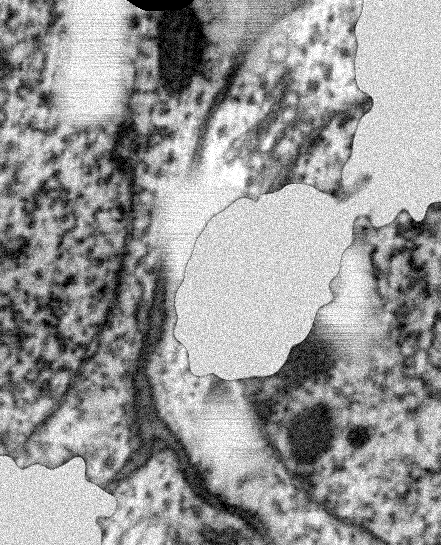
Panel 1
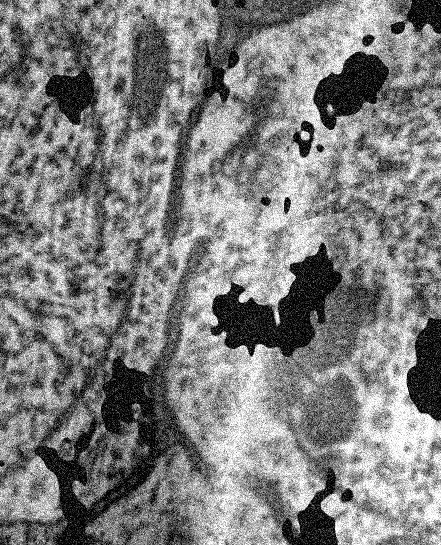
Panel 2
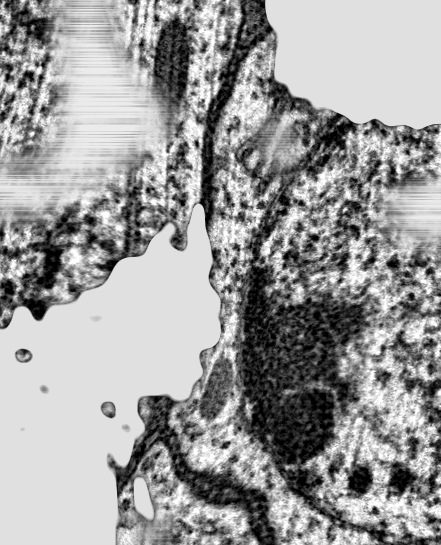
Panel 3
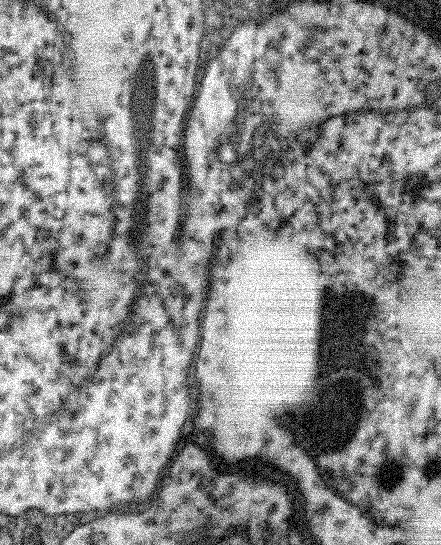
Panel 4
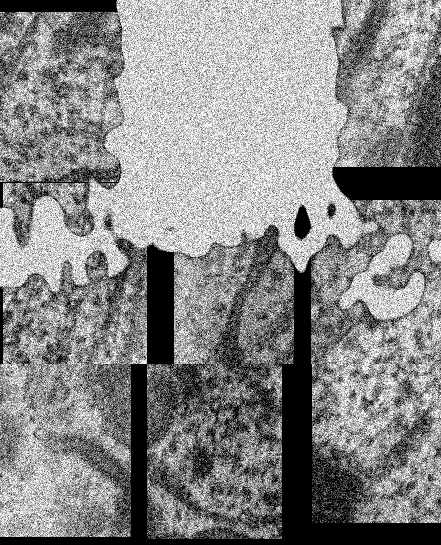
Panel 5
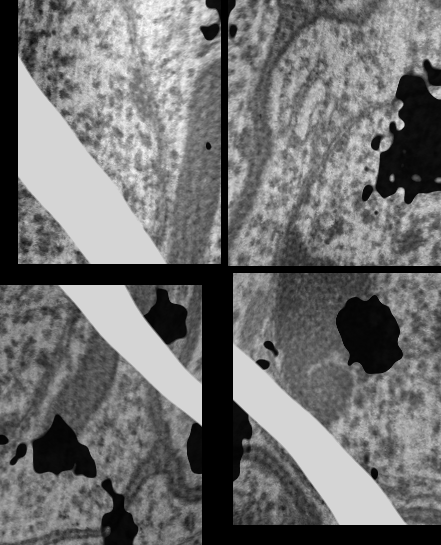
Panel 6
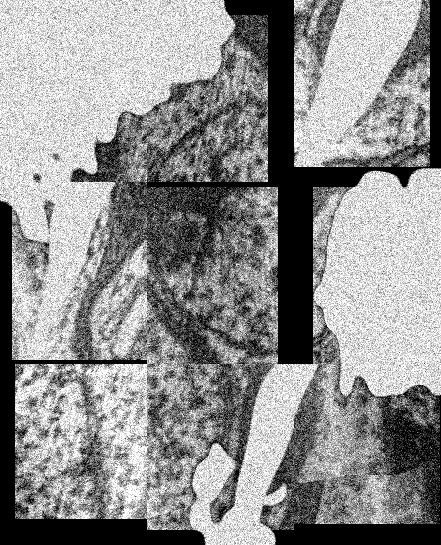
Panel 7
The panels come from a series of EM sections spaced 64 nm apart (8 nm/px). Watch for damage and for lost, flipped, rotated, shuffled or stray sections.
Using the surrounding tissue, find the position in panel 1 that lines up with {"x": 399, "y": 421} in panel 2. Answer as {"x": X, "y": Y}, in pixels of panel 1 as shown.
{"x": 378, "y": 437}

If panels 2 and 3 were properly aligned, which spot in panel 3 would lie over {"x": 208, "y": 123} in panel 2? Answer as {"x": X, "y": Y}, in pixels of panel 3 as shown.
{"x": 231, "y": 107}

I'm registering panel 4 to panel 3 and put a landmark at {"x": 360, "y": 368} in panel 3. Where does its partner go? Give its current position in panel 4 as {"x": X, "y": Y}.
{"x": 384, "y": 351}

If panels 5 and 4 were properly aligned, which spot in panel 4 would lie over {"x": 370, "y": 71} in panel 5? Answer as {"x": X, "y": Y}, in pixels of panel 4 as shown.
{"x": 229, "y": 266}

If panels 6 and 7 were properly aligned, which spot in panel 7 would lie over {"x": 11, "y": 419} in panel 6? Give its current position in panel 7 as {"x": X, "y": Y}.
{"x": 301, "y": 15}

